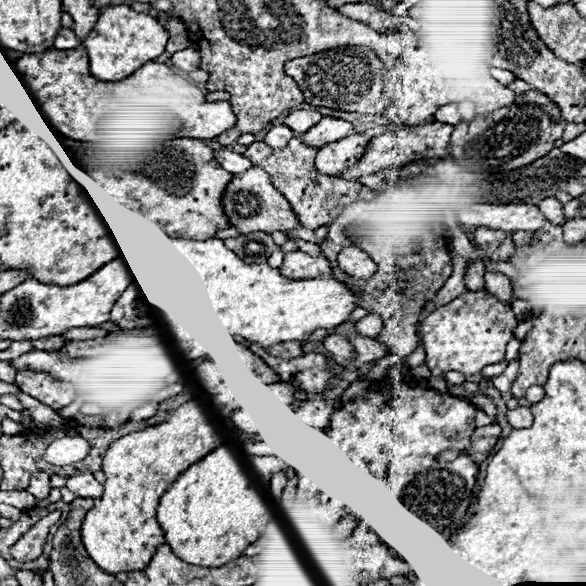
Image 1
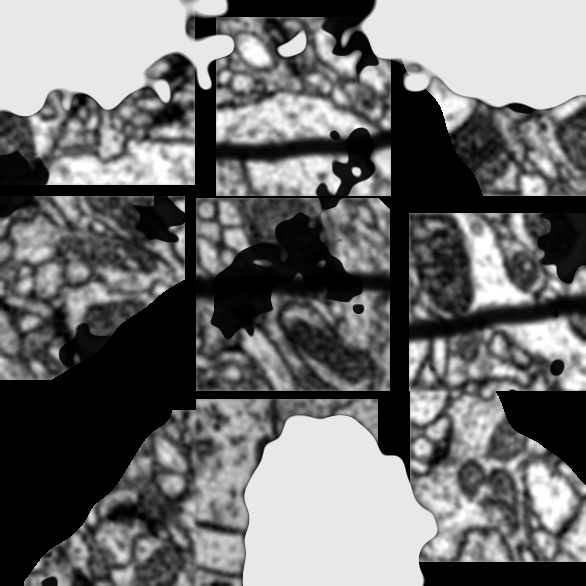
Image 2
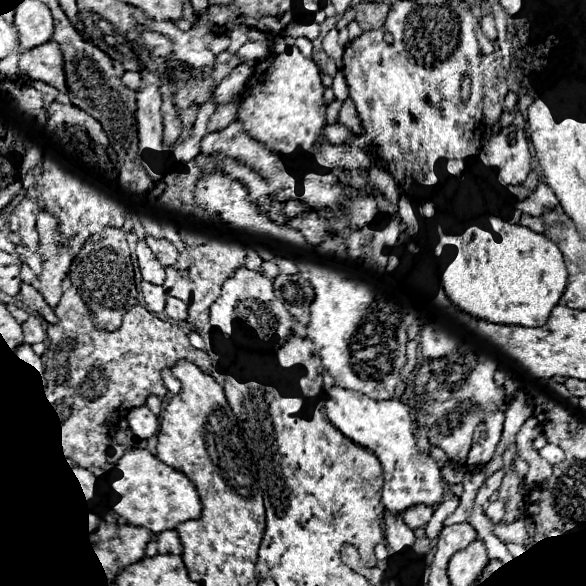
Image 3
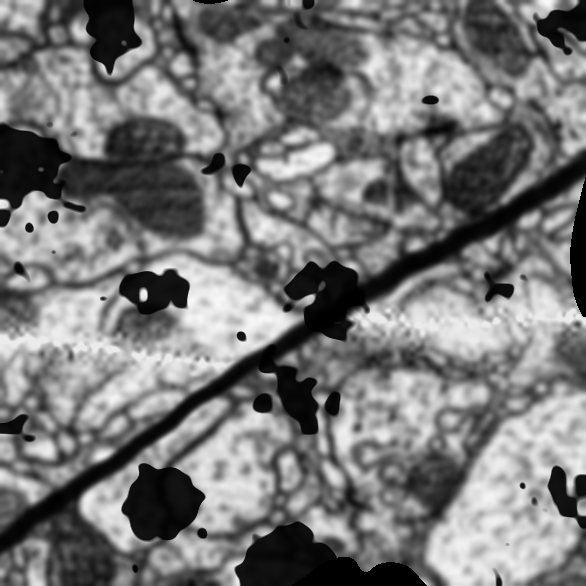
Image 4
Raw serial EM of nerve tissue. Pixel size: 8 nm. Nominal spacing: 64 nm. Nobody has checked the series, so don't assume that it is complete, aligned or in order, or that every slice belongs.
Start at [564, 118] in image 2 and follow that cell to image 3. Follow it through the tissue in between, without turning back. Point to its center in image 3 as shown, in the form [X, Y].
[413, 107]

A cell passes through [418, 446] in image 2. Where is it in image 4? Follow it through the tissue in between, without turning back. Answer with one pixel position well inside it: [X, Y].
[185, 64]

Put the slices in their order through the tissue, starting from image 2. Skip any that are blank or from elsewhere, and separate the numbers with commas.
2, 3, 1, 4

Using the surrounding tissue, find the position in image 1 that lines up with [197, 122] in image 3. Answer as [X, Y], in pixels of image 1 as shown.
[486, 258]

